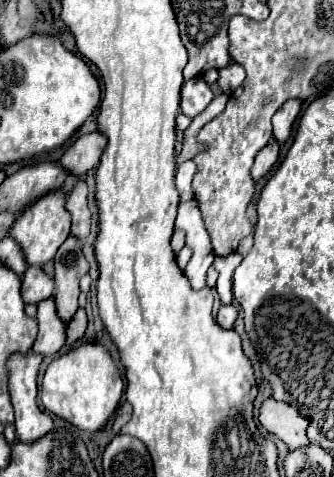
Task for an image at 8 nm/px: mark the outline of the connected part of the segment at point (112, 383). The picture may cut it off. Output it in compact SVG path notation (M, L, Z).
M84 343L52 361L42 379L40 399L46 411L72 423L80 431L102 429L116 411L124 391L124 381L108 349L100 343Z

